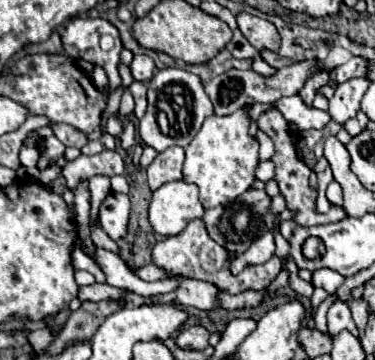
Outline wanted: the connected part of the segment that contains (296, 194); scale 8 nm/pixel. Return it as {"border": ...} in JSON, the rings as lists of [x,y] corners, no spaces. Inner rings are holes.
{"border":[[[269,109],[265,111],[259,119],[257,119],[257,127],[269,135],[269,139],[275,145],[275,155],[271,157],[271,161],[275,163],[275,181],[279,185],[279,193],[285,197],[287,209],[295,213],[293,221],[301,227],[315,227],[315,225],[327,225],[327,223],[339,223],[347,217],[347,211],[339,205],[331,205],[331,209],[327,213],[317,213],[315,209],[315,201],[317,201],[317,189],[311,187],[311,169],[307,167],[307,163],[297,155],[297,133],[289,127],[287,119],[281,115],[279,109]]]}

